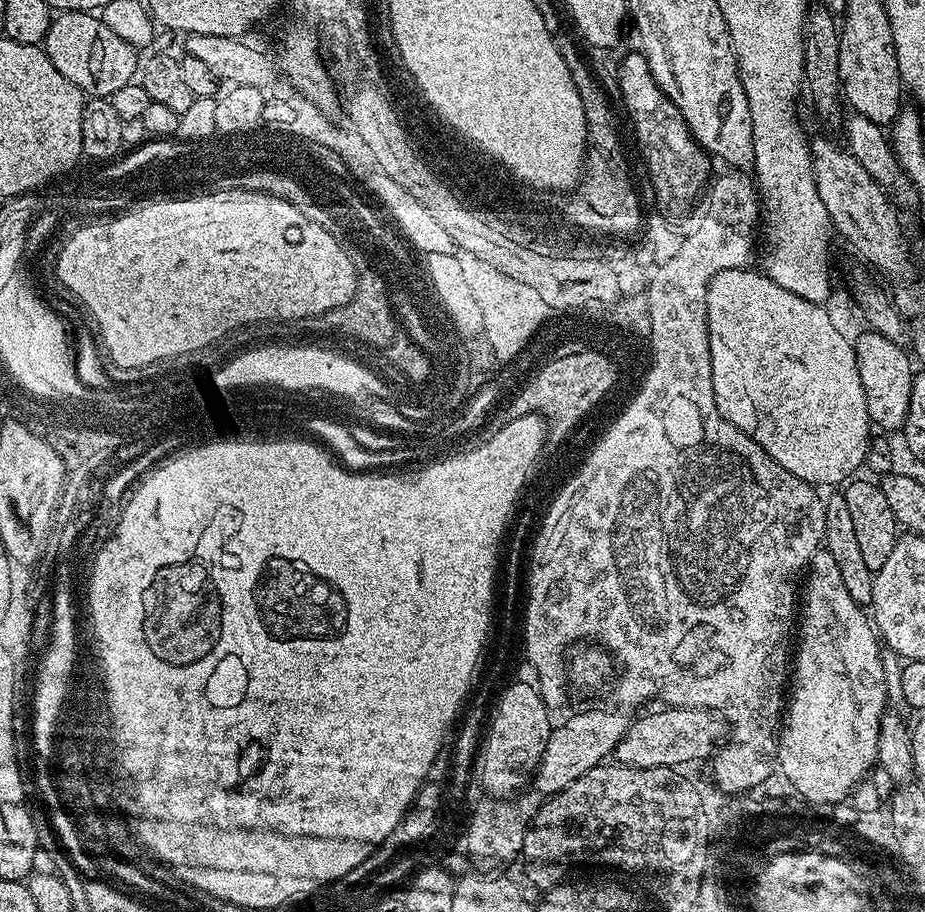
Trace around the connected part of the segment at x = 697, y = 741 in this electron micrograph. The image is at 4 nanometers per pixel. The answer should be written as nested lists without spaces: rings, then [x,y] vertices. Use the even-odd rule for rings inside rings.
[[[664,706],[661,712],[648,712],[631,721],[625,736],[616,746],[614,753],[615,763],[627,764],[634,768],[660,768],[664,763],[676,763],[680,760],[692,759],[693,756],[707,755],[712,744],[719,741],[724,731],[730,727],[727,720],[719,712],[712,712],[709,708],[674,708]]]

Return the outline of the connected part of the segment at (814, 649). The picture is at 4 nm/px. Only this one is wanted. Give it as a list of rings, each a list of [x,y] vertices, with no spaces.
[[[823,546],[817,548],[802,584],[798,647],[794,652],[786,715],[778,732],[778,749],[783,753],[784,771],[805,796],[814,800],[834,800],[842,796],[857,777],[871,773],[877,763],[879,726],[886,713],[884,703],[890,700],[884,684],[881,651],[882,644],[869,613],[850,598],[850,590],[846,590],[842,583],[842,574],[830,550]]]

